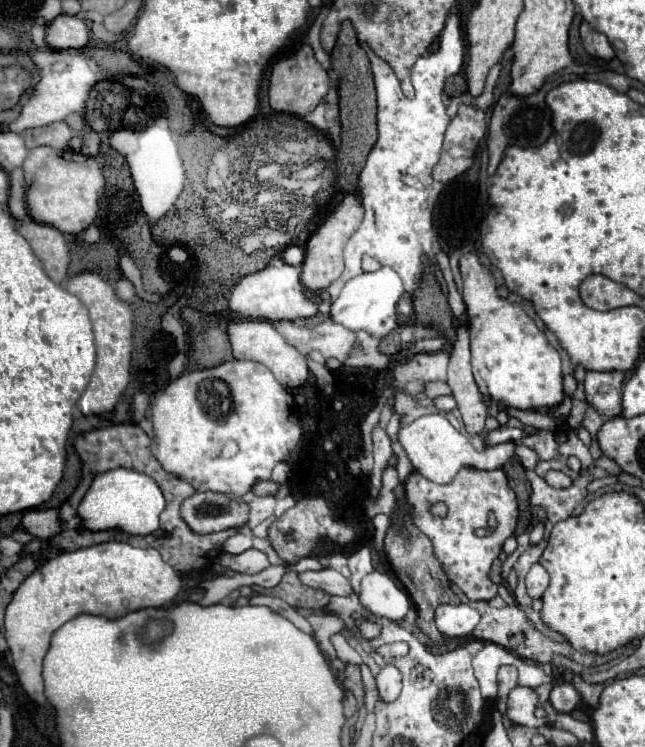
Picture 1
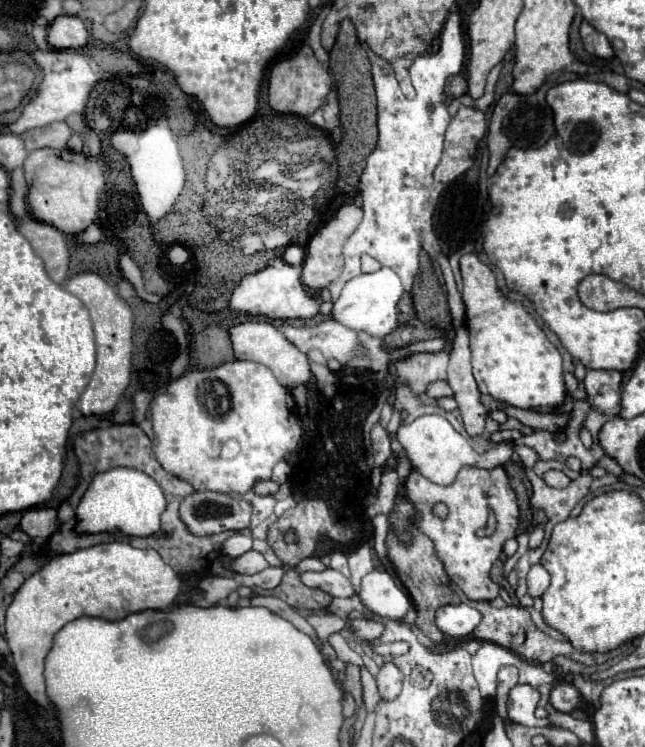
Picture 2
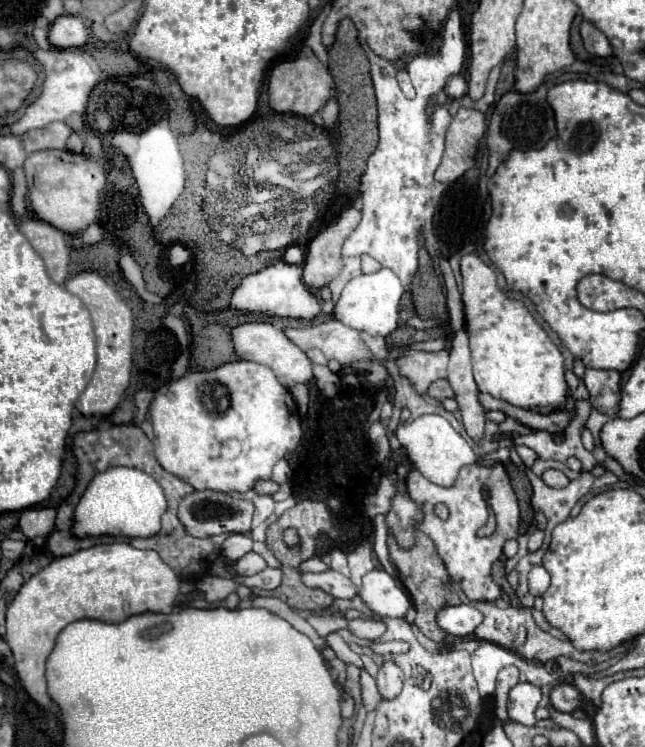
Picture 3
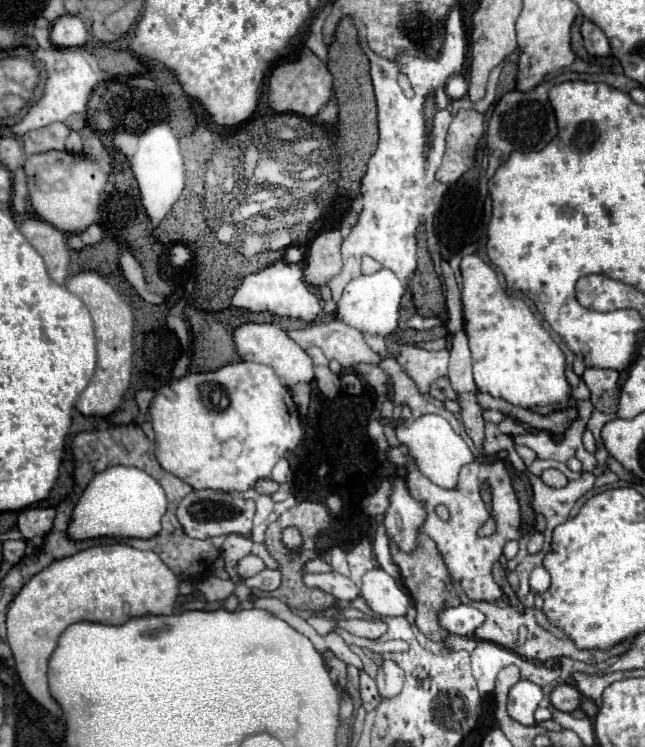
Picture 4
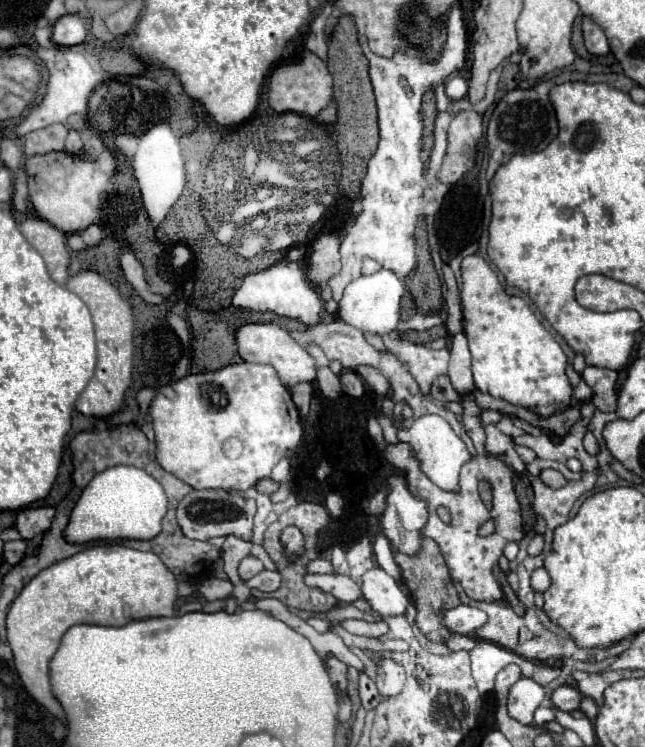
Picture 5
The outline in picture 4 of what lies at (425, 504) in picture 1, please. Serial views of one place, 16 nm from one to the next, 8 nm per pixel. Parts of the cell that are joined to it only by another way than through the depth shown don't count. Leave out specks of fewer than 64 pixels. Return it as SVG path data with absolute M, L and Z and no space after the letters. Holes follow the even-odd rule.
M406 446L390 448L388 460L394 462L396 466L406 466L408 468L408 476L406 476L408 492L412 492L412 496L416 496L416 500L424 500L424 506L426 506L426 512L428 512L422 532L436 542L438 552L444 558L444 564L450 572L450 578L462 586L462 590L466 592L466 596L470 600L496 602L498 598L502 598L502 590L492 578L492 564L502 556L502 548L508 540L518 540L522 536L520 534L520 506L518 506L518 500L516 500L516 494L514 494L514 488L512 488L512 480L510 480L510 470L506 468L506 464L500 462L500 460L486 462L484 458L478 458L476 462L466 464L460 470L458 486L446 490L446 488L440 488L440 486L432 484L416 468L414 460L408 456ZM482 484L486 484L490 488L490 494L492 494L490 510L480 496L480 486ZM438 504L444 504L450 510L450 518L446 522L440 520L434 512L434 508ZM490 514L494 514L494 518L496 518L496 532L492 536L480 538L476 532L478 532L480 526L484 526L484 522L488 520Z

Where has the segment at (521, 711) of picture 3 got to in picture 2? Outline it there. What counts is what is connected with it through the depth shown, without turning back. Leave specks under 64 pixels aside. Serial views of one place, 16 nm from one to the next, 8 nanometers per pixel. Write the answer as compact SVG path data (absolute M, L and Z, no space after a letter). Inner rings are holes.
M518 684L510 690L508 696L508 720L522 726L540 726L540 720L534 716L540 694L532 686Z

